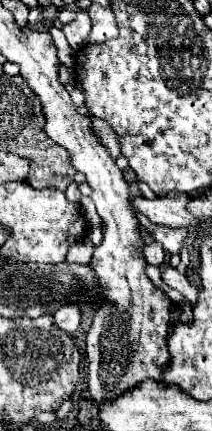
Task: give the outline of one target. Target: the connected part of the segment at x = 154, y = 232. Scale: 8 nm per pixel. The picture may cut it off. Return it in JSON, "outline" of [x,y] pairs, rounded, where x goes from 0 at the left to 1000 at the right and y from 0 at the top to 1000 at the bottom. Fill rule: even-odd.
{"outline":[[[642,494],[642,499],[651,499],[651,513],[670,517],[670,527],[679,527],[745,564],[764,564],[792,587],[840,587],[840,582],[849,582],[849,564],[858,564],[858,555],[887,545],[887,531],[764,527],[764,522],[736,522],[736,517],[698,513],[698,503],[679,503],[670,494]]]}

